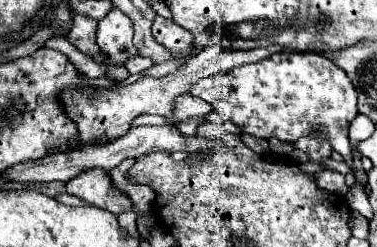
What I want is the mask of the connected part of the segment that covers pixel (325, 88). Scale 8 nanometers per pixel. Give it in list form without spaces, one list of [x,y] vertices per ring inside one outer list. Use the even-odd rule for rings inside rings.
[[[279,52],[279,54],[273,54],[273,56],[269,56],[269,58],[265,58],[265,60],[257,62],[257,64],[237,66],[237,68],[233,68],[233,70],[227,72],[227,74],[213,74],[213,76],[209,76],[209,78],[203,78],[201,82],[195,82],[195,84],[189,88],[189,94],[197,96],[197,98],[201,98],[201,100],[205,100],[205,102],[209,102],[209,104],[213,106],[213,110],[217,110],[217,112],[223,116],[223,122],[231,122],[231,124],[239,126],[241,132],[253,134],[253,136],[257,136],[257,138],[279,138],[279,140],[283,140],[283,142],[295,142],[295,140],[301,138],[301,136],[309,136],[309,138],[317,138],[317,140],[329,140],[331,146],[333,146],[333,150],[337,150],[337,152],[343,156],[343,162],[345,162],[345,164],[351,168],[351,172],[355,174],[355,170],[353,170],[353,154],[351,154],[351,144],[349,144],[349,134],[347,134],[347,132],[349,132],[349,122],[357,116],[357,94],[355,94],[355,90],[353,90],[349,78],[347,78],[347,74],[345,74],[341,68],[337,68],[331,60],[327,60],[325,56],[321,56],[321,54],[315,54],[315,52],[297,52],[297,54]]]

